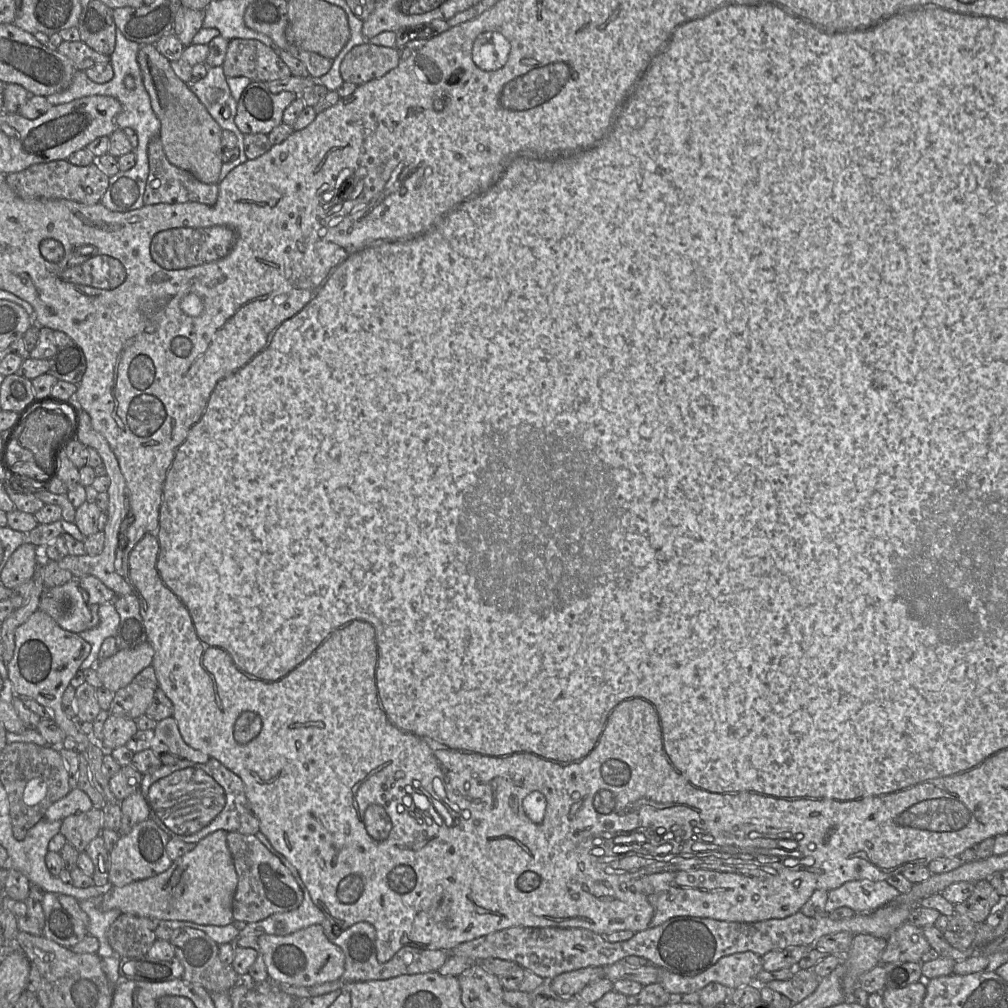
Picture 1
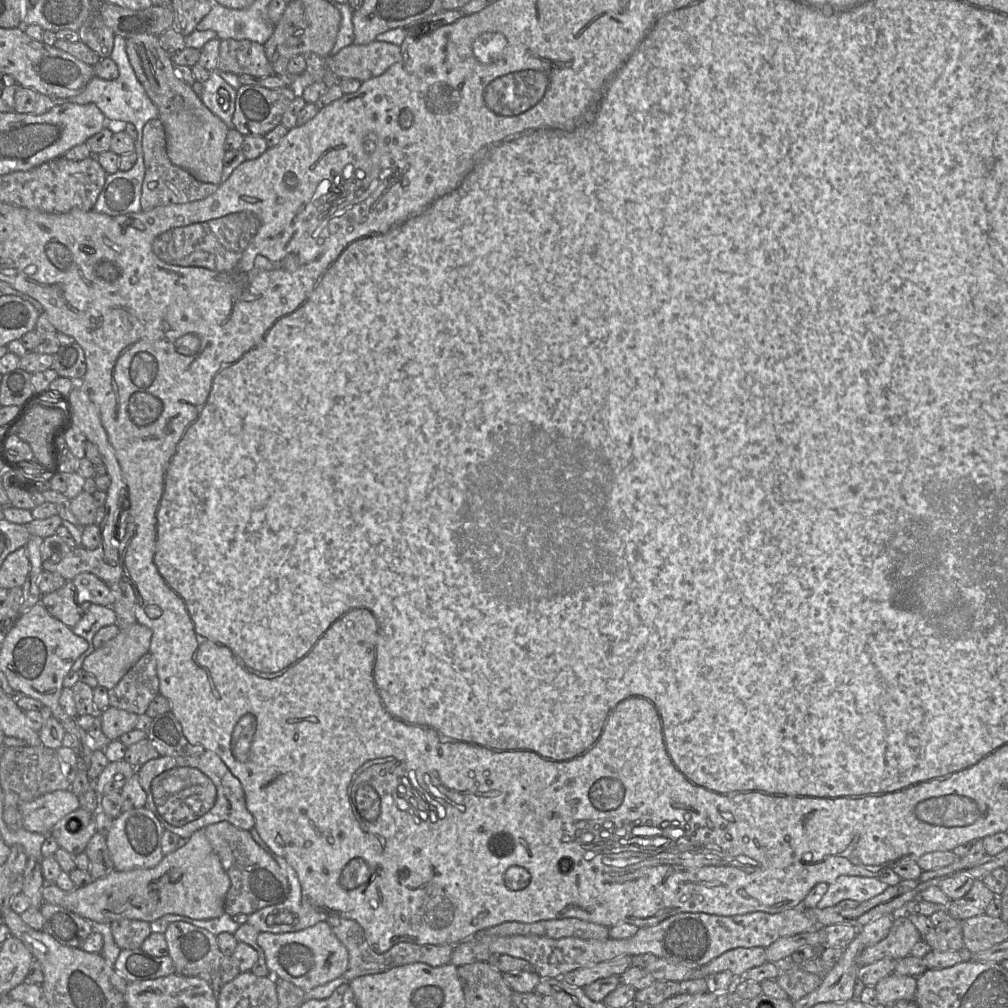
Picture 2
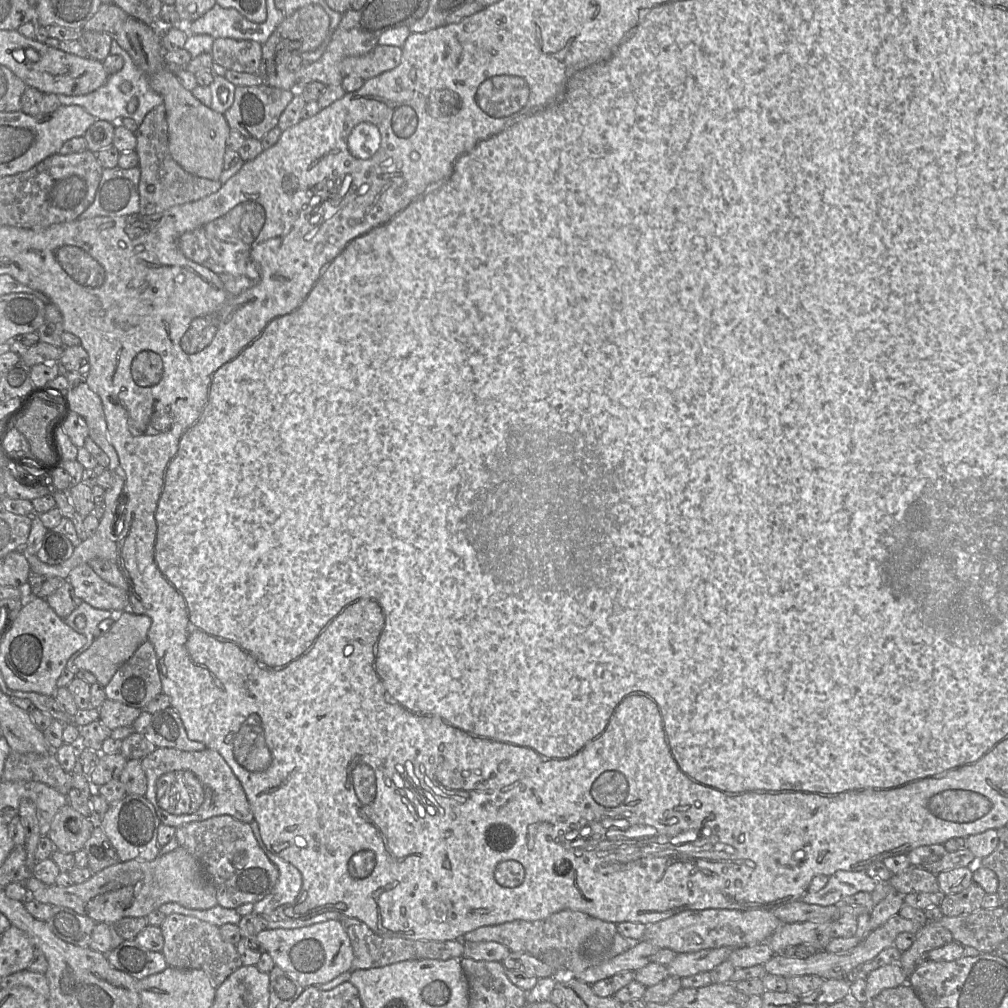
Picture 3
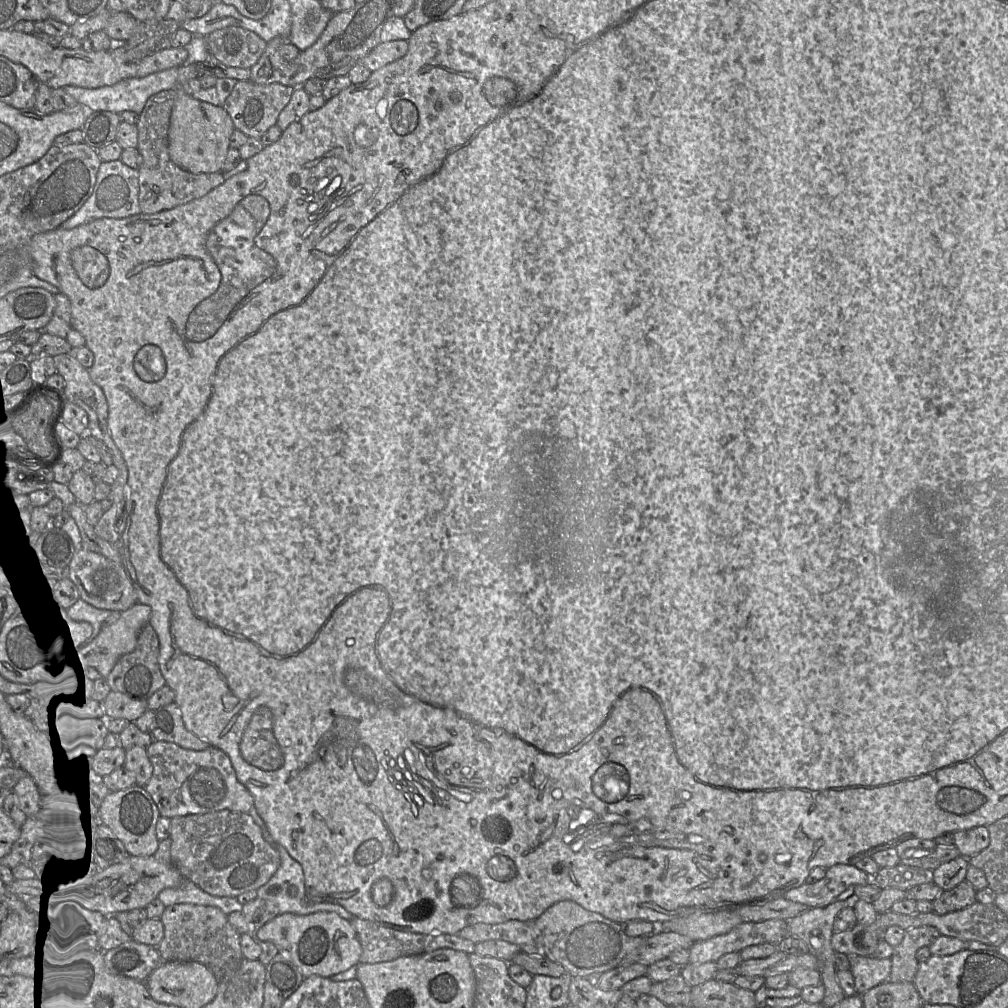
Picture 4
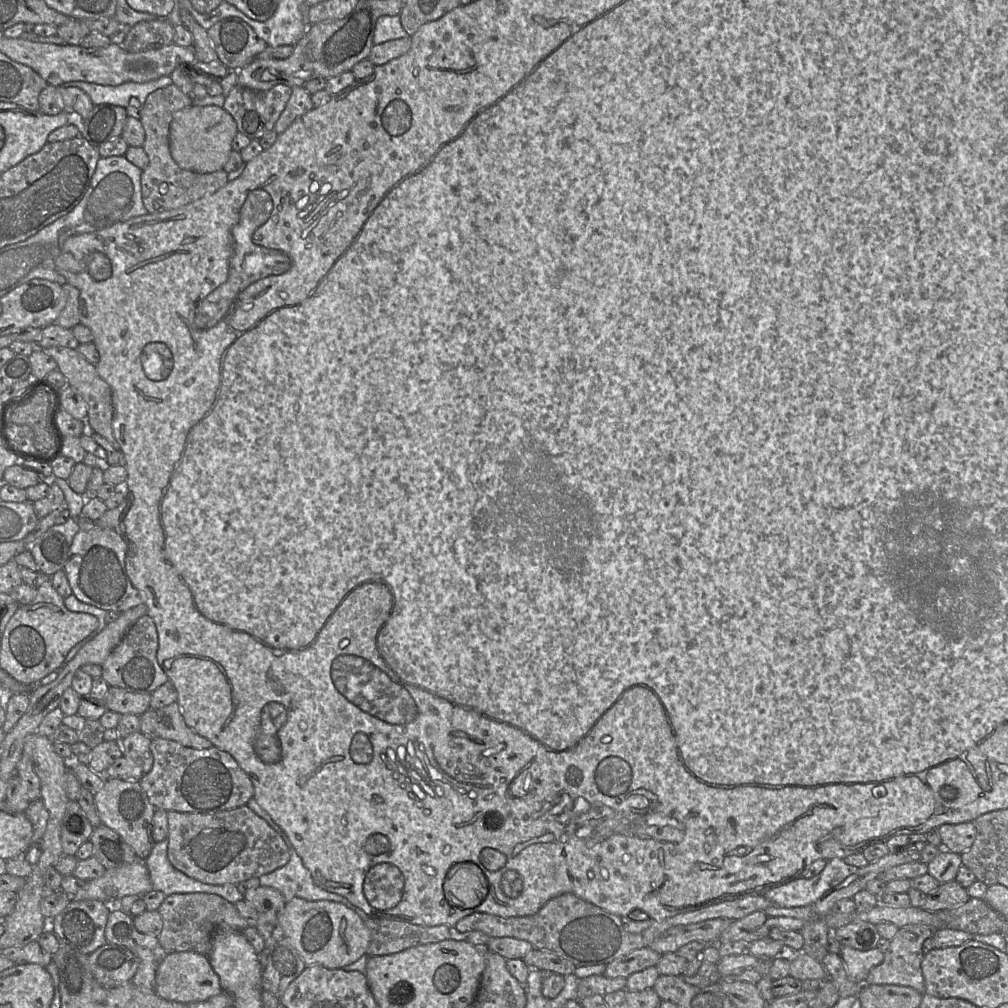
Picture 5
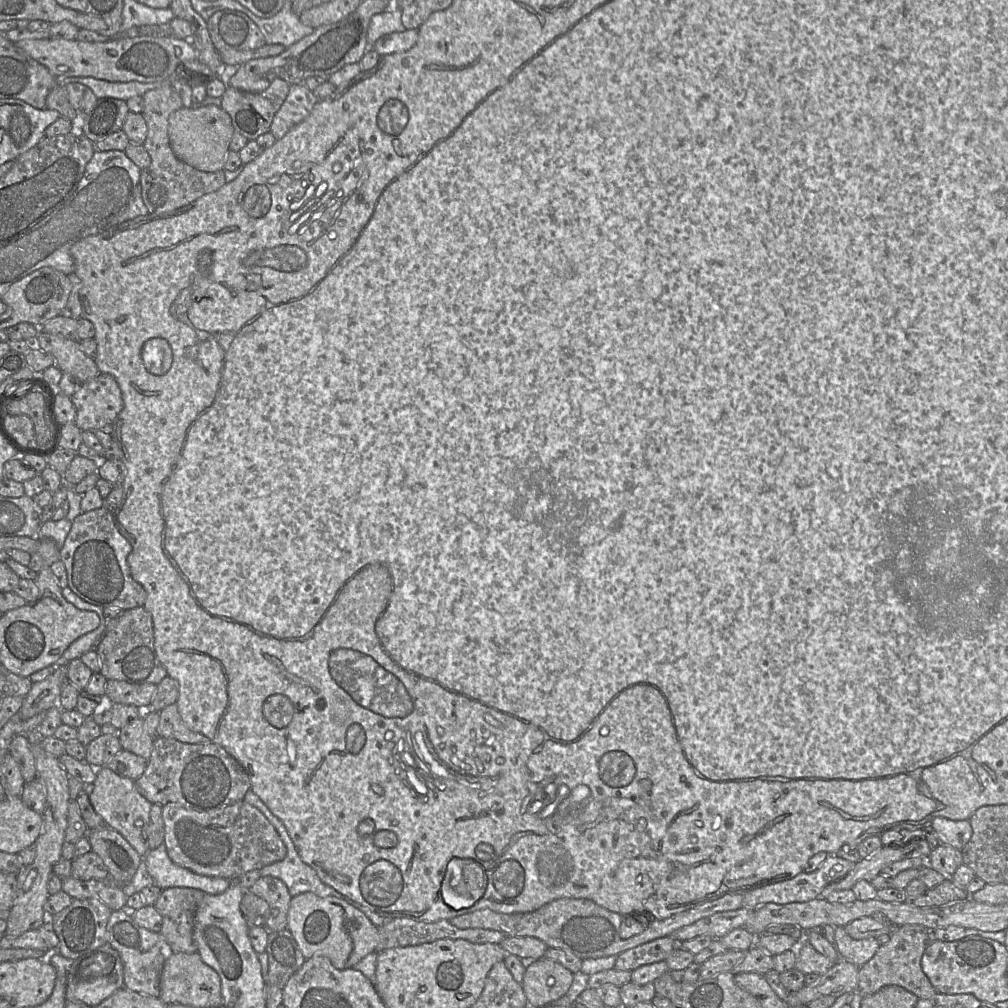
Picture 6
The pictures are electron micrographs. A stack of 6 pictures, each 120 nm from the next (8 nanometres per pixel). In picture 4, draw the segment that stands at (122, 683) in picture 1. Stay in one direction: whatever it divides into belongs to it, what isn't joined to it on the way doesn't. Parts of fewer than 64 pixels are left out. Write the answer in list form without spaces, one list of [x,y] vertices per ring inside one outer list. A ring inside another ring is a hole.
[[[137,602],[129,609],[122,611],[115,623],[108,626],[103,625],[98,635],[79,649],[68,664],[68,683],[72,676],[79,675],[79,672],[85,668],[96,670],[101,678],[106,679],[118,659],[135,649],[138,635],[149,622],[150,616],[151,608],[146,604]]]

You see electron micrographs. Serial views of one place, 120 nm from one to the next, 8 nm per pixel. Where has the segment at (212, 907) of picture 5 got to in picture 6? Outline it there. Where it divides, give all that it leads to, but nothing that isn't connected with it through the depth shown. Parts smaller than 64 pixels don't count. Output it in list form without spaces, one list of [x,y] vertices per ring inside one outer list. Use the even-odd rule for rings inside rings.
[[[187,887],[162,889],[155,909],[162,916],[160,933],[173,953],[197,953],[193,939],[193,925],[196,909],[206,893]]]

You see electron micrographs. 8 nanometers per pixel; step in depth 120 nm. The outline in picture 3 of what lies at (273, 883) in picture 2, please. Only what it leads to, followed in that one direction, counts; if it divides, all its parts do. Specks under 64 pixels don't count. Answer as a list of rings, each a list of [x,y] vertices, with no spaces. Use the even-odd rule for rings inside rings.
[[[219,815],[203,821],[185,823],[176,828],[175,839],[199,863],[208,881],[215,887],[218,905],[236,909],[246,903],[256,903],[269,895],[278,880],[278,869],[259,847],[252,828],[230,815]]]

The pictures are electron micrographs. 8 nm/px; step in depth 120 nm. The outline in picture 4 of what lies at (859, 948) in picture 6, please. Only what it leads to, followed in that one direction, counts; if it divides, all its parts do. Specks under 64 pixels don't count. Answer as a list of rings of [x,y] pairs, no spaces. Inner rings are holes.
[[[850,956],[850,970],[854,976],[857,994],[863,995],[871,988],[887,982],[891,973],[890,958],[878,959],[873,956]]]

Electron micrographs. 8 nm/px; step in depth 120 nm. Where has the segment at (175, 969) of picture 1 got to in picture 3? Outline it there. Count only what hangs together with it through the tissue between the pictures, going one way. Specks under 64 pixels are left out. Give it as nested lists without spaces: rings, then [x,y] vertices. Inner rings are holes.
[[[124,940],[119,946],[106,954],[109,963],[137,981],[156,973],[162,972],[168,965],[161,952],[153,952],[139,945],[136,940]]]

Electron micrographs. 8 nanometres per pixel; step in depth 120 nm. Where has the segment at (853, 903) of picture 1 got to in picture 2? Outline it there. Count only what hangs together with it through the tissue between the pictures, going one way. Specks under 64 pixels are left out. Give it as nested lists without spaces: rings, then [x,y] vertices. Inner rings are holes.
[[[843,875],[829,884],[817,907],[823,909],[835,906],[843,900],[863,903],[881,894],[888,887],[889,885],[877,877]]]

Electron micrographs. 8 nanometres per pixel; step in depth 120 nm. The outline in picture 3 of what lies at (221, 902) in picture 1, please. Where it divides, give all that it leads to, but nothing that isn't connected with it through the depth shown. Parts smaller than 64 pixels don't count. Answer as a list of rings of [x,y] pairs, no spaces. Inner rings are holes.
[[[183,847],[164,855],[158,855],[154,860],[129,860],[111,865],[83,883],[69,887],[49,886],[30,892],[30,897],[40,903],[52,906],[62,906],[74,910],[80,915],[90,917],[96,923],[113,924],[122,918],[146,917],[159,909],[162,904],[175,902],[189,909],[206,910],[218,905],[215,887],[205,877],[197,860]]]

